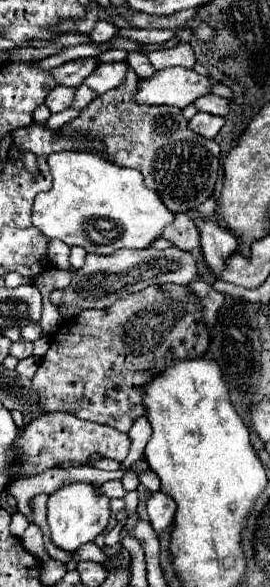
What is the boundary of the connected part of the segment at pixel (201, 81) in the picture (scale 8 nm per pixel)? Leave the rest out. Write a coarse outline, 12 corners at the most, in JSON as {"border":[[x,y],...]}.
{"border":[[170,67],[140,79],[136,101],[184,109],[212,81]]}

